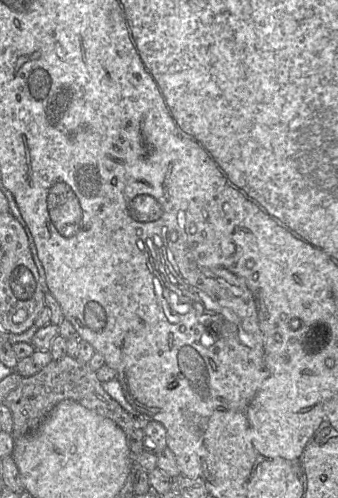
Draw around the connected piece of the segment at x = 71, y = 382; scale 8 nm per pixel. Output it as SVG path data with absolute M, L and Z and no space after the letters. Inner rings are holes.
M66 355L57 360L53 359L38 373L29 377L23 377L18 386L4 399L2 404L11 410L13 417L13 431L11 434L14 438L14 444L15 439L25 434L34 433L51 410L65 399L76 401L82 406L113 420L126 435L130 435L135 429L130 414L103 389L102 382L98 379L96 371L90 367L89 362L81 362L76 358Z

